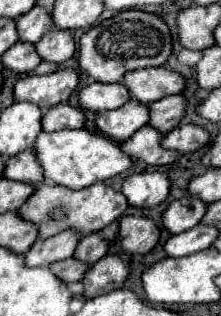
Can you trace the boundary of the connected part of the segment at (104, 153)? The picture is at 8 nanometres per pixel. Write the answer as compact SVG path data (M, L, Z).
M63 129L57 133L41 131L33 149L45 171L45 181L65 185L69 189L85 189L97 181L115 177L135 165L135 161L121 151L121 143L115 143L109 137L101 133L91 133L87 129Z

